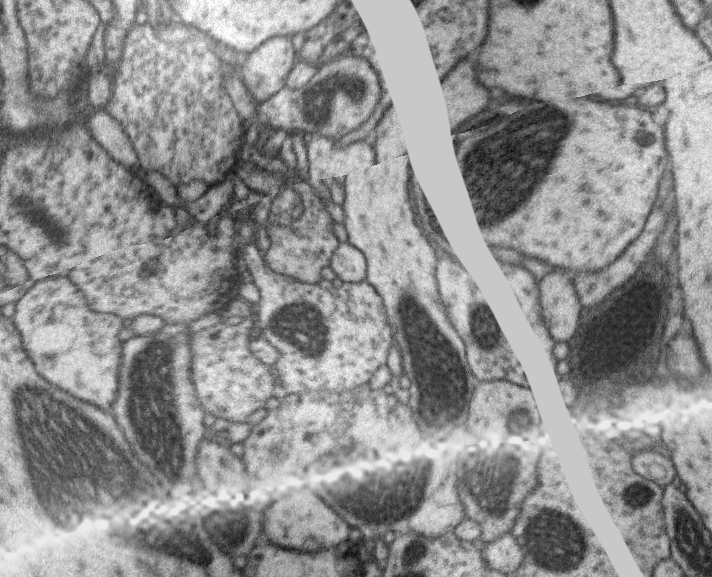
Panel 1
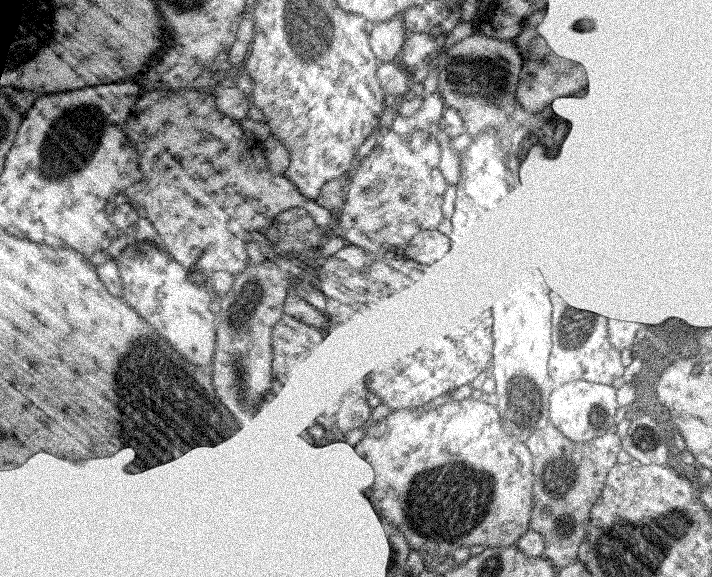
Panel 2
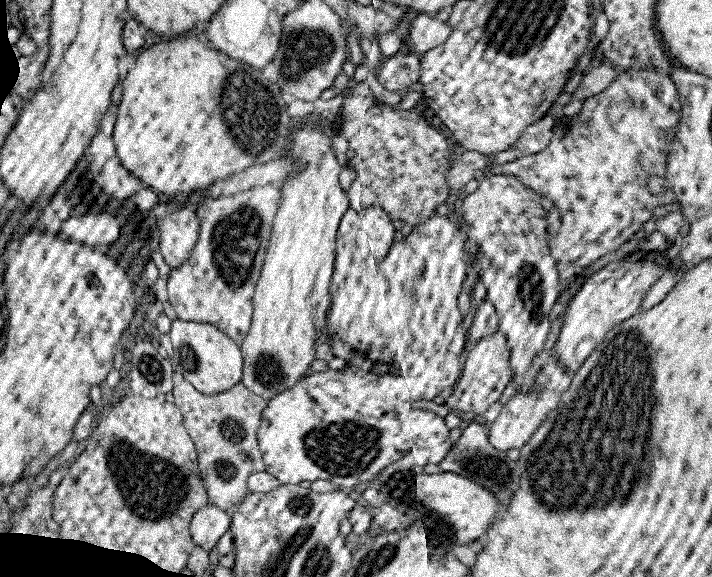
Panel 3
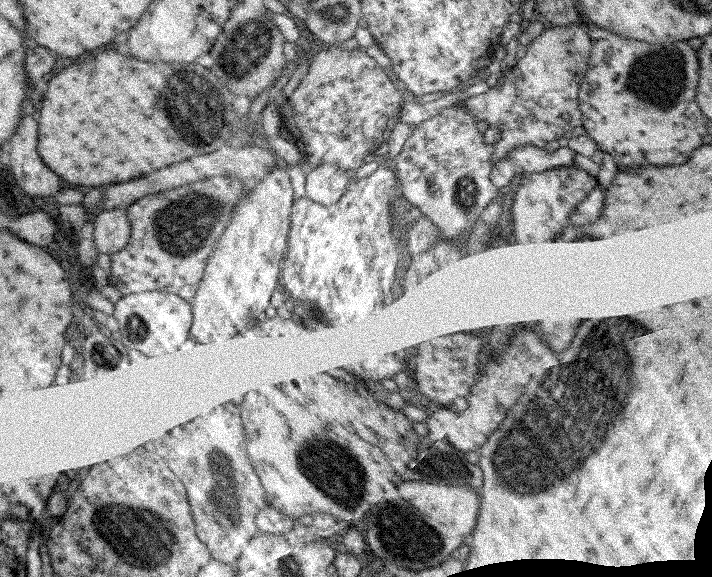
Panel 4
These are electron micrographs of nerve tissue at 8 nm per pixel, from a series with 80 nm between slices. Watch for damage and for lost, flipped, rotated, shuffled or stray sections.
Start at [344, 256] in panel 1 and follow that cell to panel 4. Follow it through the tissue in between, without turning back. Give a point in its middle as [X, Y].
[324, 184]

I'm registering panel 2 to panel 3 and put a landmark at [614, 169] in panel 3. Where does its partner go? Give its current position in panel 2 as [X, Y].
[195, 178]

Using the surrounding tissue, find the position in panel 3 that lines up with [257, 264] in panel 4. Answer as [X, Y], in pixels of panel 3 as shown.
[304, 310]

